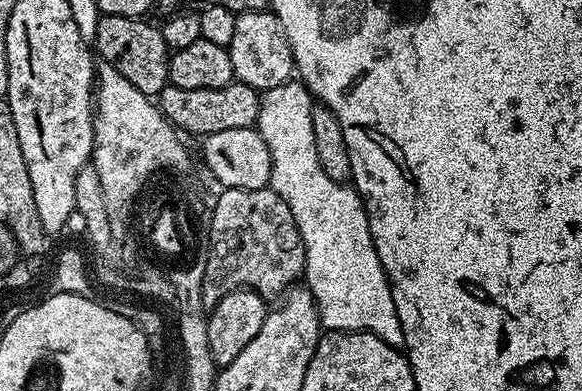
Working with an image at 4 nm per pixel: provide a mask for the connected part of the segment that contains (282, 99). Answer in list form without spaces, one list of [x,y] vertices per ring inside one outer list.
[[[289,81],[274,85],[274,89],[261,94],[260,112],[255,125],[262,141],[266,141],[266,149],[270,149],[271,189],[278,193],[278,197],[282,197],[282,201],[286,201],[286,205],[290,205],[290,213],[294,213],[294,225],[298,225],[298,233],[304,242],[306,261],[303,282],[314,297],[316,311],[320,314],[320,326],[325,332],[369,331],[382,337],[382,341],[386,341],[391,347],[403,348],[402,321],[398,321],[398,309],[394,309],[392,290],[370,237],[364,200],[360,198],[355,186],[334,181],[326,177],[326,172],[322,170],[318,161],[318,149],[314,149],[313,106],[312,95],[303,83]]]

